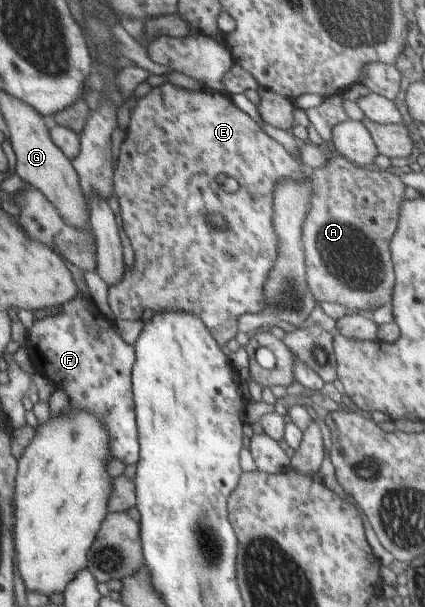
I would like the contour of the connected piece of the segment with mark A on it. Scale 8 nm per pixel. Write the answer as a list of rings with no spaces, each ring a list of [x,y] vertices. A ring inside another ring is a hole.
[[[332,152],[327,164],[312,174],[314,202],[302,224],[306,283],[319,302],[337,302],[347,311],[375,310],[391,300],[393,270],[389,262],[389,238],[395,232],[403,183],[391,169],[373,172],[355,168]]]

